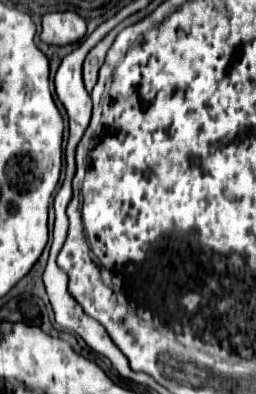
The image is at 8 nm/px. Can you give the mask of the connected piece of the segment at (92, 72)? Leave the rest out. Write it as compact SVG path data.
M126 18L122 24L118 24L114 30L110 30L110 32L88 52L88 56L86 56L86 60L84 60L84 84L86 84L86 90L88 90L88 92L90 92L90 88L94 88L94 84L96 84L98 68L100 68L100 64L102 64L102 60L104 60L104 56L106 56L110 44L114 42L116 34L118 34L122 28L126 28L128 24L132 24L132 18Z

